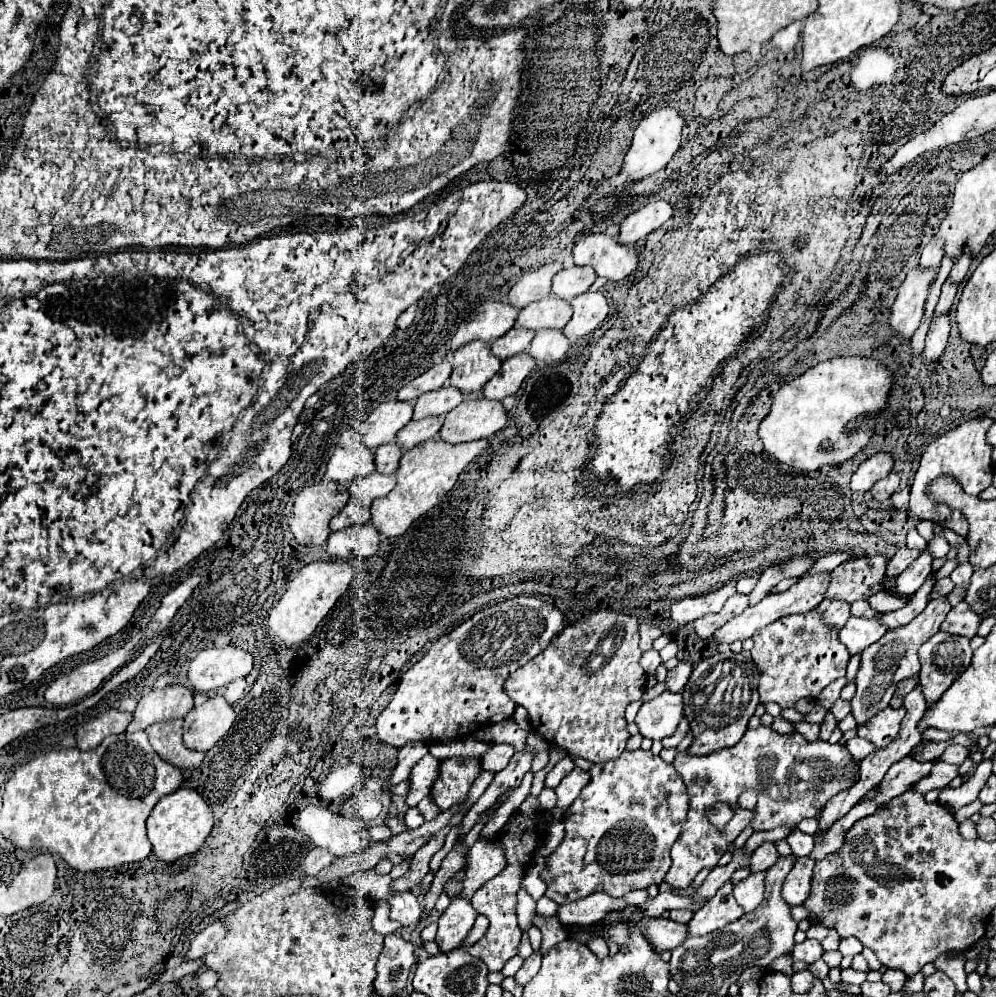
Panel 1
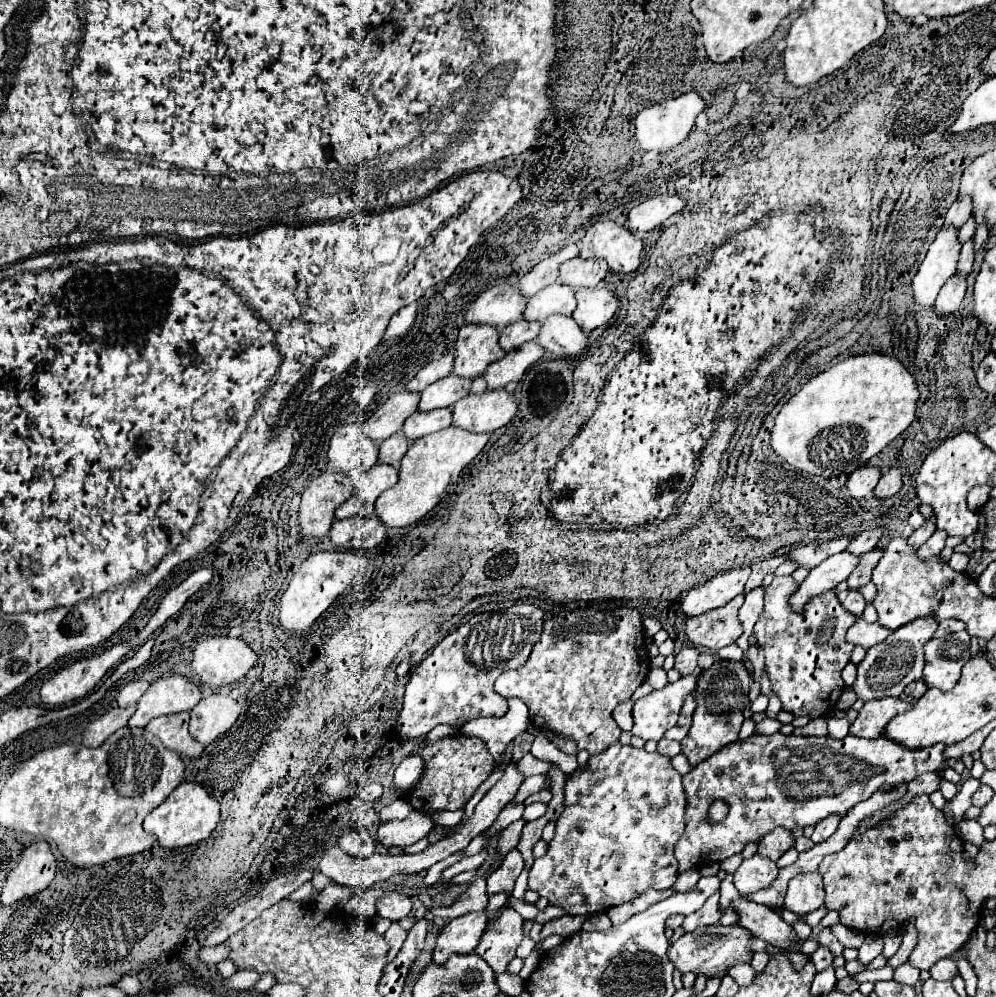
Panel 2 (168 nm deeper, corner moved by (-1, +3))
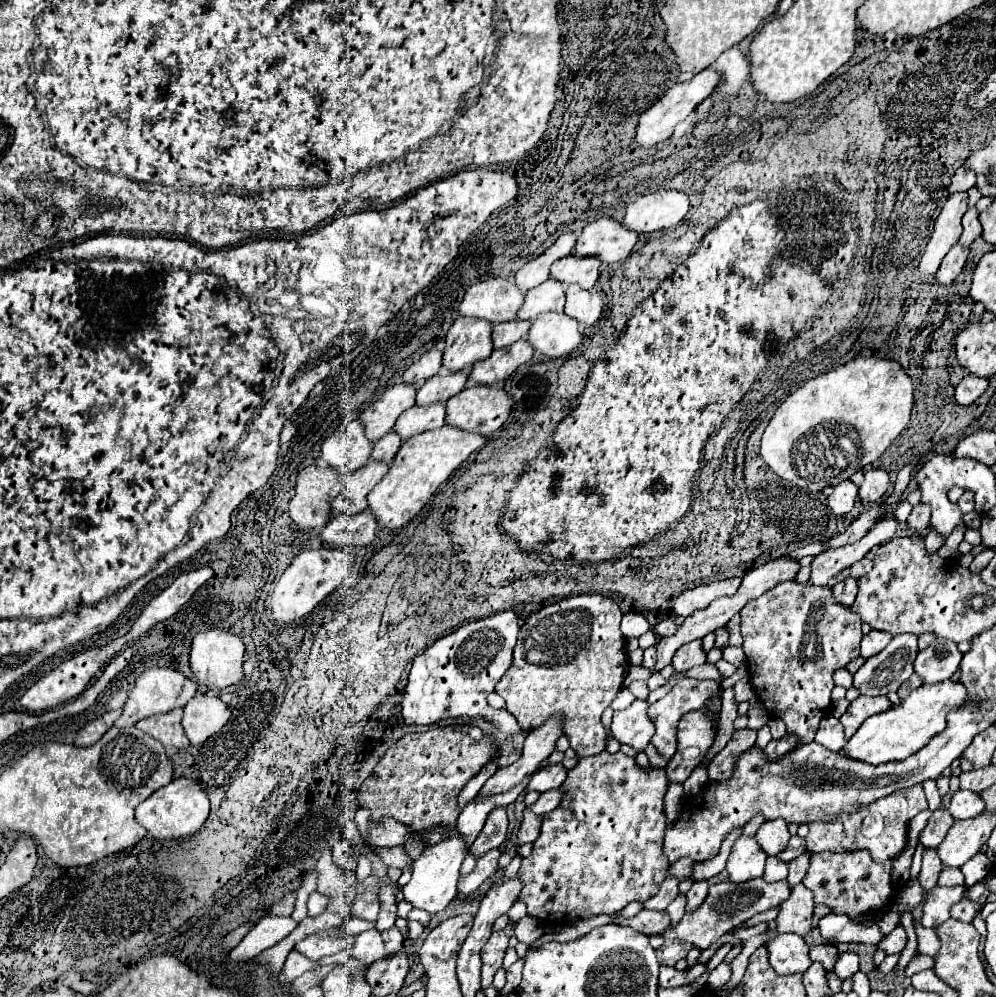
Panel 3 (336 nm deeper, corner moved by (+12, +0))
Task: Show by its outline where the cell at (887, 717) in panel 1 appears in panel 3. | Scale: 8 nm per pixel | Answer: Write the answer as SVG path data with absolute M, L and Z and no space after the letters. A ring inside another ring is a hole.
M859 696L857 700L853 700L847 708L847 712L841 716L841 724L845 728L845 738L849 740L857 728L873 714L885 712L891 708L891 702L887 696L877 696L877 698L869 698L869 696Z

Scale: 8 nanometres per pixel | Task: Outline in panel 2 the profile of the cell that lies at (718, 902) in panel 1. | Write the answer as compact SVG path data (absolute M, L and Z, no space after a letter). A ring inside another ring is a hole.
M728 875L720 885L720 907L734 907L740 917L740 925L746 927L754 937L782 949L788 953L798 953L796 943L800 937L794 933L792 925L782 921L778 911L770 911L758 903L750 903L738 895L738 889L732 883L732 875Z

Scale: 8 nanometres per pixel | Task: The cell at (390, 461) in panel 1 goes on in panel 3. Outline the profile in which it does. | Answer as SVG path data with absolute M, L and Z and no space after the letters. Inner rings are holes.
M395 432L385 434L381 440L377 440L377 442L373 444L373 454L371 454L373 460L391 464L393 458L395 458L395 454L397 454L397 450L401 448L401 442L403 442L403 440L401 440Z

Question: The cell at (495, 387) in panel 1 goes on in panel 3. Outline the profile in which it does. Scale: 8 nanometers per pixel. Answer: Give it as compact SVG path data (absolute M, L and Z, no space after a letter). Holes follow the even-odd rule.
M521 340L509 348L493 350L493 354L487 360L475 362L471 378L477 384L495 384L507 380L521 364L529 362L531 358L533 358L533 348L529 346L527 340Z

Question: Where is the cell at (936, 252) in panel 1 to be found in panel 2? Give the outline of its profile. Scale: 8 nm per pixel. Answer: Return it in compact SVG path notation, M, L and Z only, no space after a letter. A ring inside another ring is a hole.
M966 195L964 199L956 201L956 203L948 209L946 221L948 221L948 223L954 223L954 225L964 225L970 215L972 215L972 199Z

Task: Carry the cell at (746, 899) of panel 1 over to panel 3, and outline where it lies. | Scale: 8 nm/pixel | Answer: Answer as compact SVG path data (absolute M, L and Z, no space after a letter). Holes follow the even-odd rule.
M741 836L733 844L733 850L727 860L729 880L735 884L741 884L753 878L761 878L765 868L765 858L767 858L765 852L761 850L761 846L755 842L753 836L751 838Z

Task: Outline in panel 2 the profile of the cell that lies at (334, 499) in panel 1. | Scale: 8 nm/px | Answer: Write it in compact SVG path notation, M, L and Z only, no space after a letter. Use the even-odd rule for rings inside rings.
M320 473L302 493L300 527L306 537L324 537L334 521L334 511L352 495L352 481L344 473Z

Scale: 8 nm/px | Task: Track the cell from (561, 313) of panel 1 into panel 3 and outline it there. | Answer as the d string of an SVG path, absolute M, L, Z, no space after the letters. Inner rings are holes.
M547 280L525 294L525 302L517 312L519 320L533 320L543 312L563 312L565 288L557 280Z

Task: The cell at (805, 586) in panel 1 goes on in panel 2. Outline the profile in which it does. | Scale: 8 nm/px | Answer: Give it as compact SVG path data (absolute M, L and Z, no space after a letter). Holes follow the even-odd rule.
M848 551L830 555L826 561L822 561L818 567L810 571L810 575L804 579L800 589L794 593L794 599L790 599L790 605L794 605L794 611L802 611L808 599L812 599L822 591L834 589L838 583L846 581L858 563L860 563L860 557Z

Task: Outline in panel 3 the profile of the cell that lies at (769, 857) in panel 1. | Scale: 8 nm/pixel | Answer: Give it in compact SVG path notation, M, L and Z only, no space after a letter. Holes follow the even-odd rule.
M777 818L777 820L763 822L755 838L767 856L779 856L787 848L787 842L791 836L789 836L787 824L781 818Z

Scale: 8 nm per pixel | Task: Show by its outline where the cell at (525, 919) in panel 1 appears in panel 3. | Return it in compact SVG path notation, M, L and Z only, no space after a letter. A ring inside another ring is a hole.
M527 810L523 812L521 820L521 828L517 832L517 844L525 844L525 842L535 842L539 836L539 828L541 828L542 817Z

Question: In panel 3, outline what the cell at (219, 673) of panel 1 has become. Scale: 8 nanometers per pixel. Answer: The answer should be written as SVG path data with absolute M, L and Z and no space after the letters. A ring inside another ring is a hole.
M209 628L209 630L195 634L191 642L189 666L193 670L197 684L205 684L209 688L233 686L243 678L243 662L245 662L245 644L241 642L241 638L237 638L229 630Z

